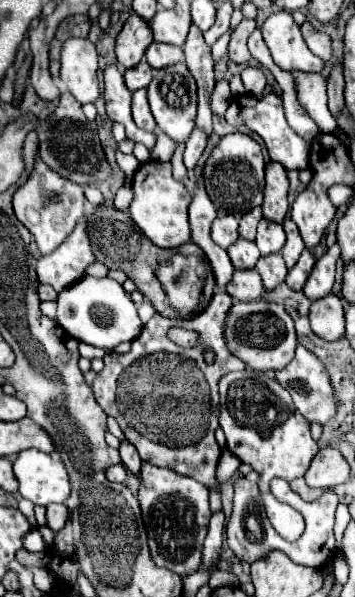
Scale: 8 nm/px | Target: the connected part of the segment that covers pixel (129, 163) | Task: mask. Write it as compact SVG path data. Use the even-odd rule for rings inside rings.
M117 151L115 157L117 157L117 165L119 165L119 169L121 169L129 179L131 179L131 177L135 175L137 167L139 167L139 161L135 159L135 155L125 155L125 153Z

